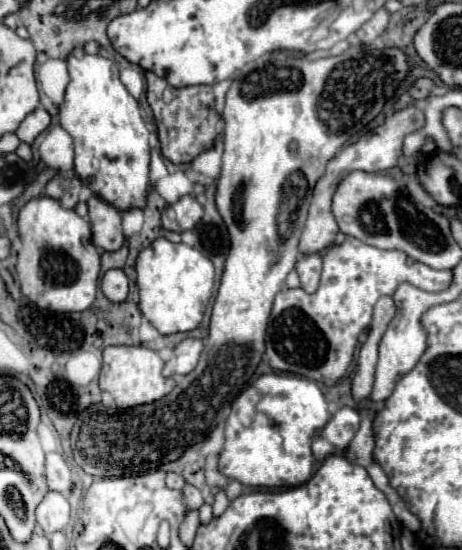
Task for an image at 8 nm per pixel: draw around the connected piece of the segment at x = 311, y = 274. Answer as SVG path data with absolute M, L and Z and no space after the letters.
M311 253L311 255L303 255L297 265L295 265L299 277L301 277L301 287L305 291L315 291L317 283L319 283L319 275L321 275L321 255L319 253Z

